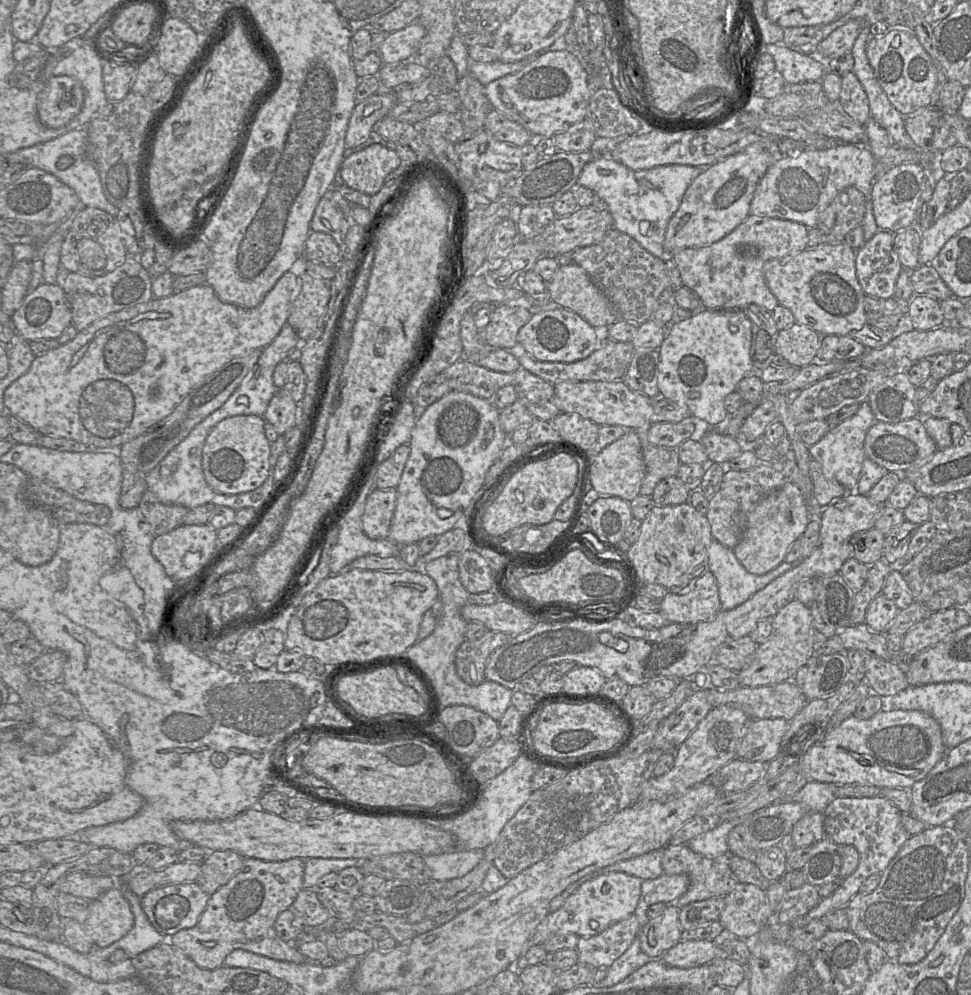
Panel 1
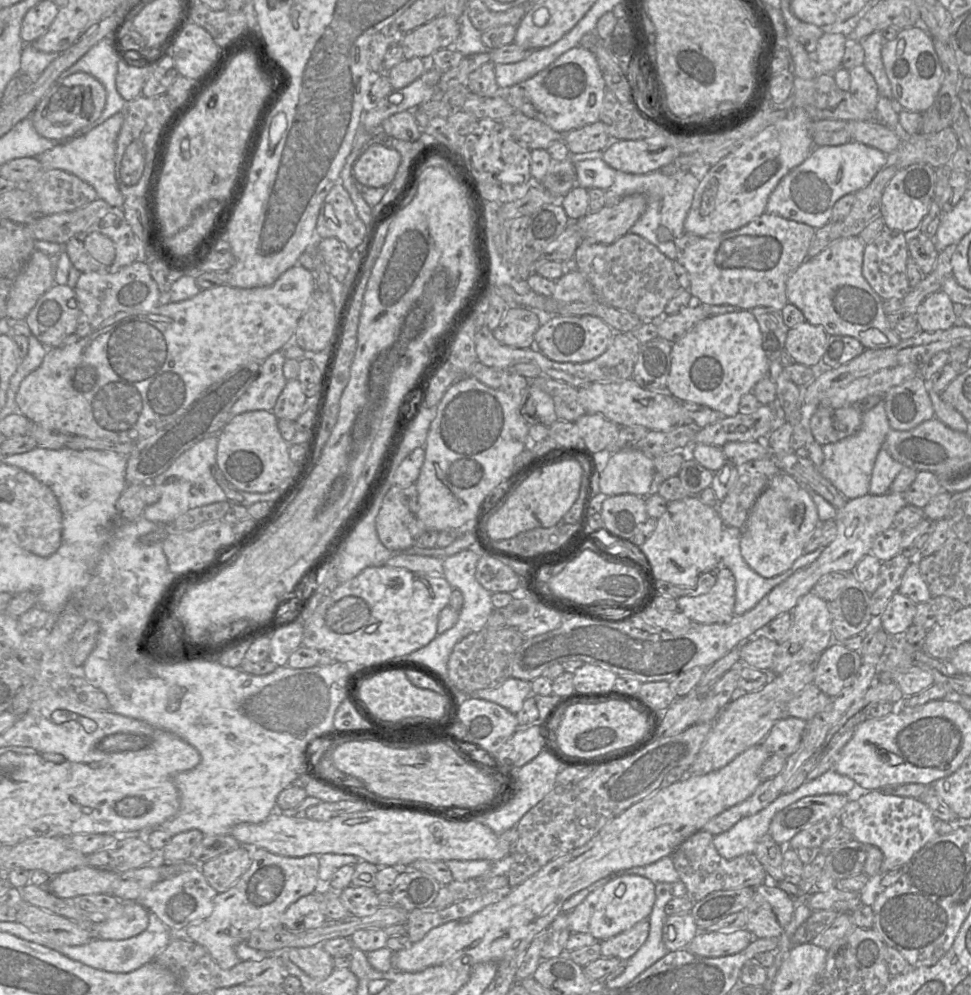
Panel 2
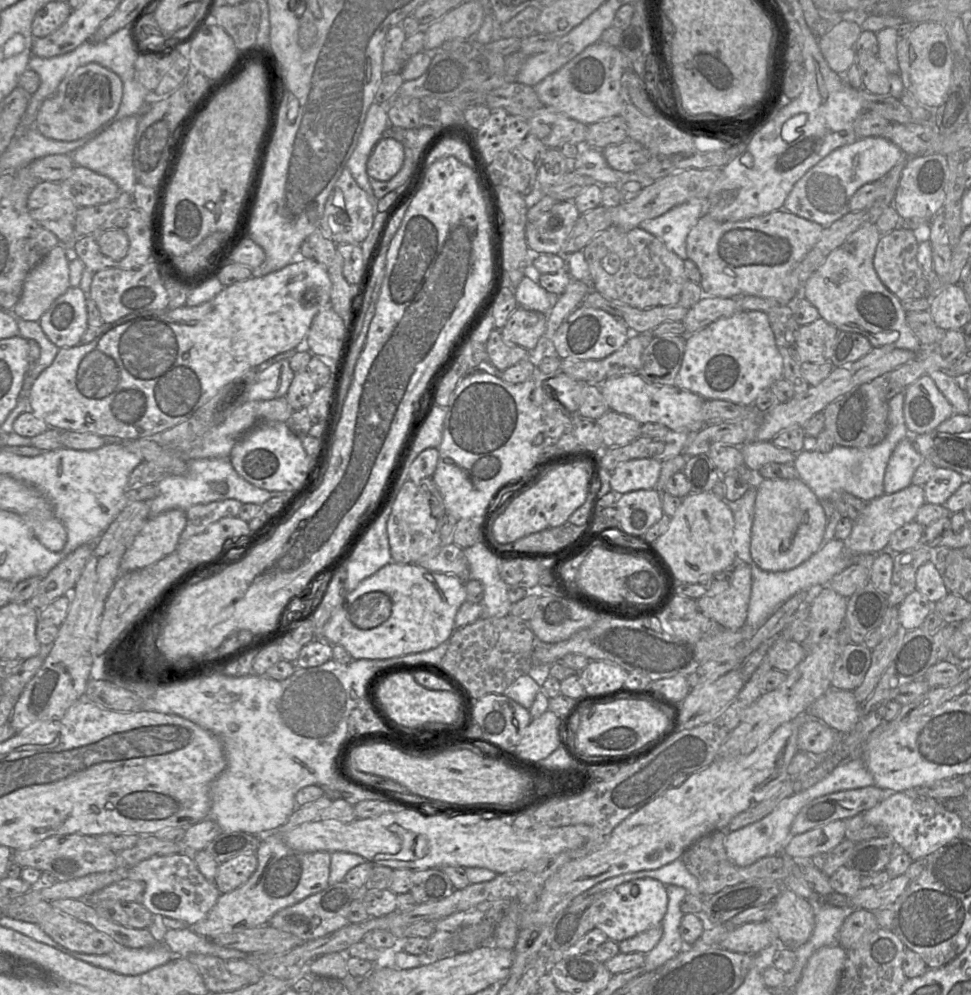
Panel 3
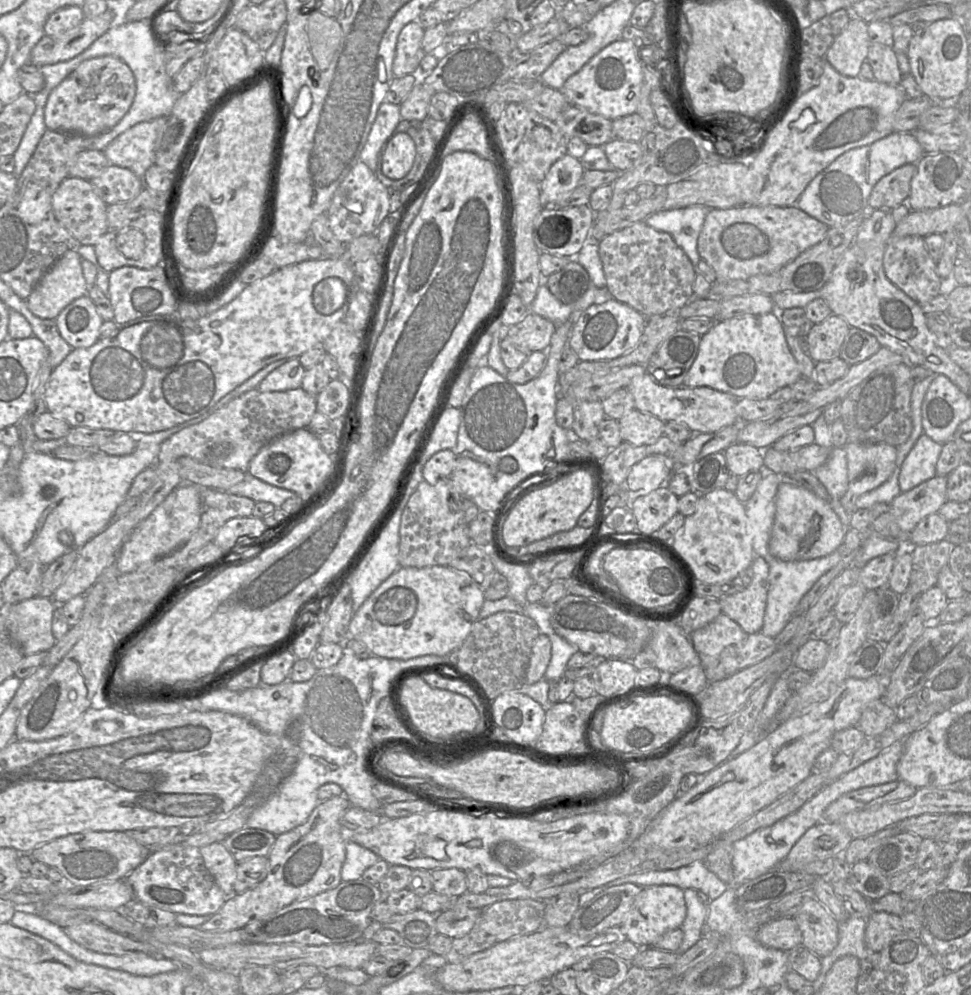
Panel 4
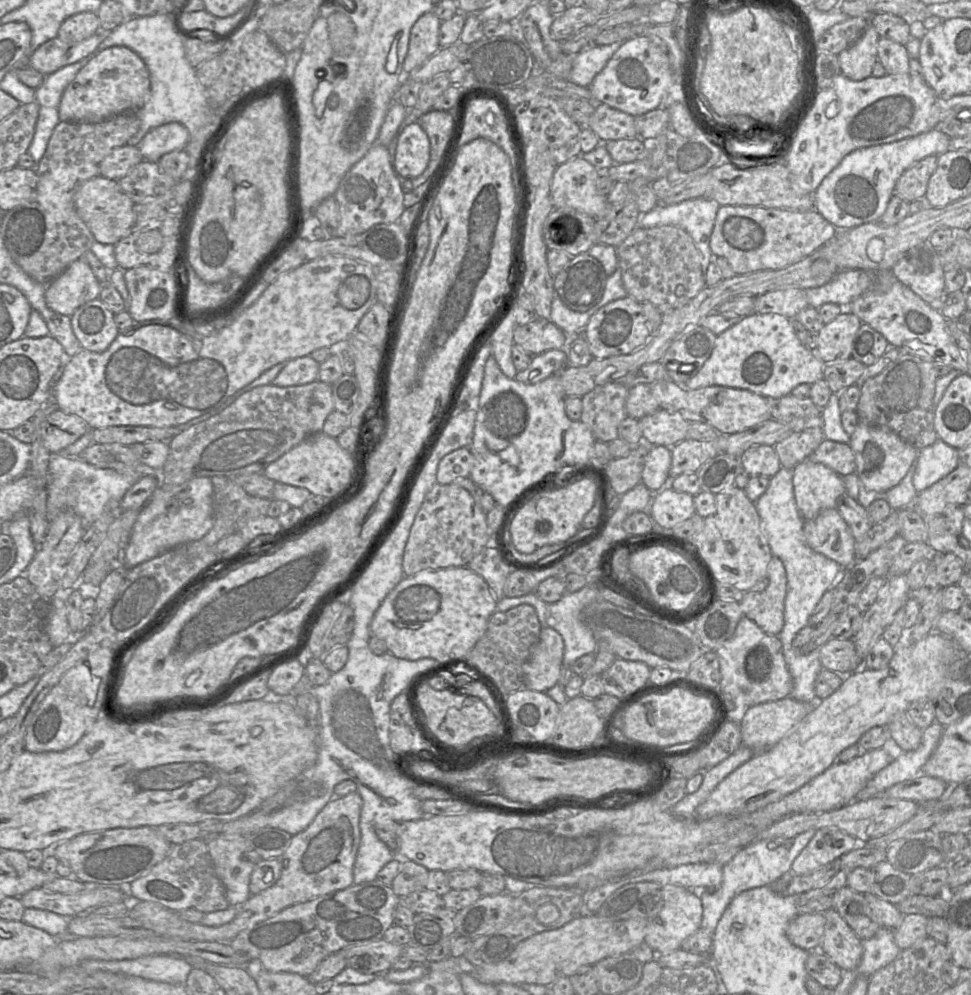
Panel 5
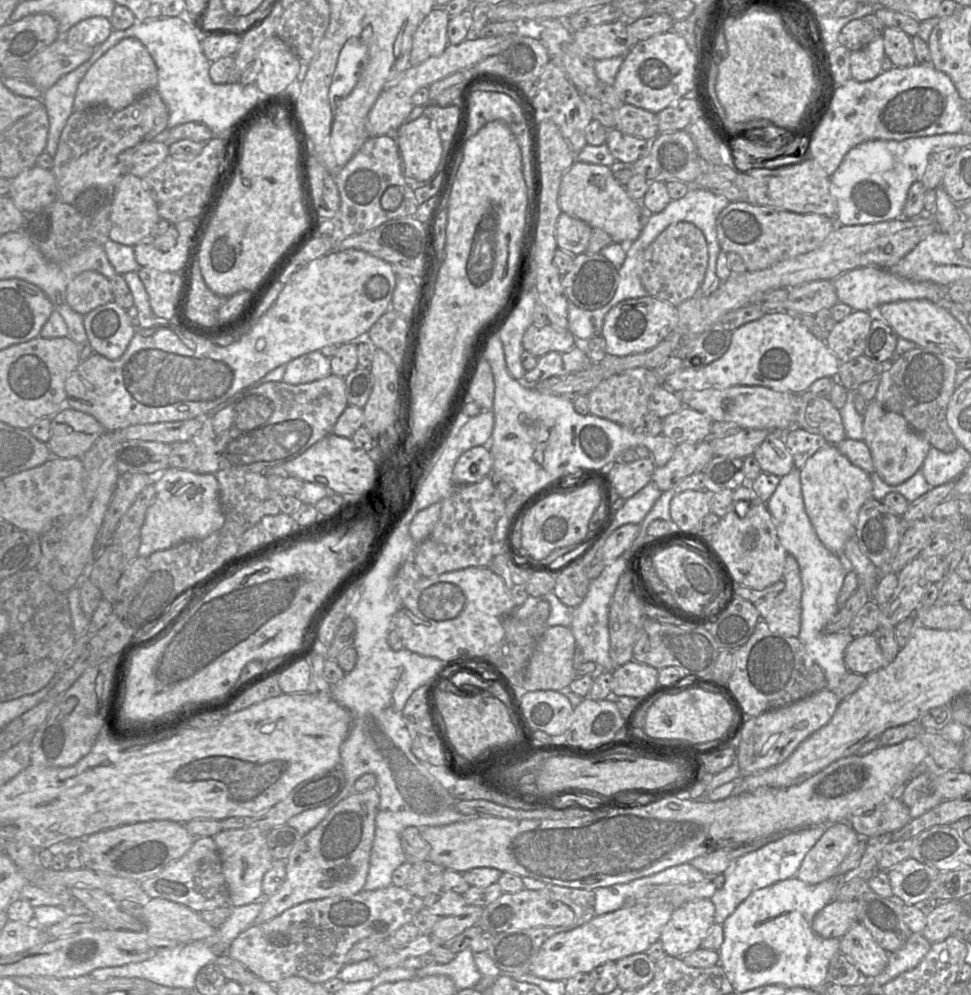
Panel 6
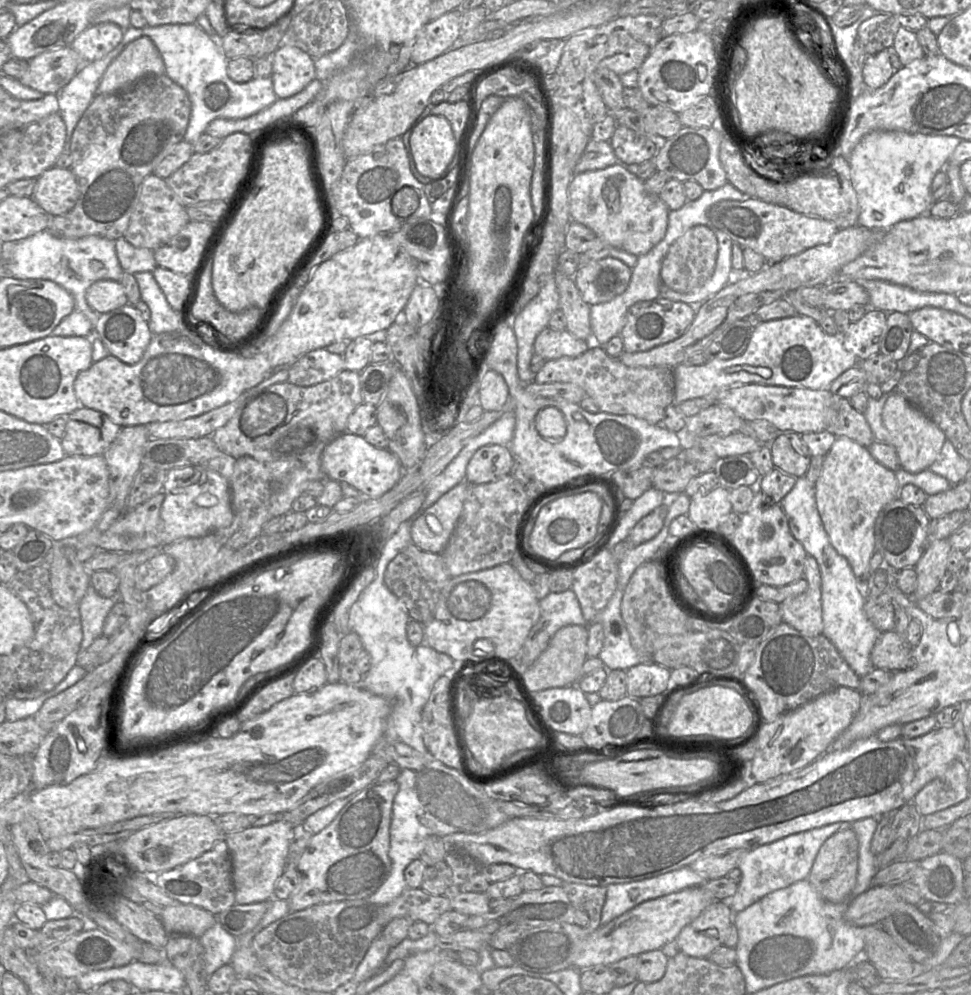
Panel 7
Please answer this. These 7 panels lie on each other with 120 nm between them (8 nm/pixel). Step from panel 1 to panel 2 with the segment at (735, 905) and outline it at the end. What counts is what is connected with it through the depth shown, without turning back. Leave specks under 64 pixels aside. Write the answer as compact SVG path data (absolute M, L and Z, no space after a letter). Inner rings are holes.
M760 884L752 888L754 893L751 902L746 907L747 923L745 928L755 938L780 937L793 917L796 907L795 899L776 886Z

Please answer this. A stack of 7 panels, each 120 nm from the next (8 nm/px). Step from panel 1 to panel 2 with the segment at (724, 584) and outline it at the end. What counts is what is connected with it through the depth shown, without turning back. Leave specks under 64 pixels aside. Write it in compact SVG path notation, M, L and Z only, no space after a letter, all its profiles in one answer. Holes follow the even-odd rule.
M732 528L732 534L729 534L729 539L725 540L725 555L723 557L723 564L727 569L729 569L735 578L735 605L734 613L735 615L741 615L750 609L752 609L764 596L766 596L775 586L782 583L792 574L794 574L799 569L809 566L813 563L822 553L823 548L820 547L808 554L803 554L798 559L796 559L790 569L782 574L775 577L764 578L753 571L748 564L743 559L740 552L740 539L742 536L743 529Z

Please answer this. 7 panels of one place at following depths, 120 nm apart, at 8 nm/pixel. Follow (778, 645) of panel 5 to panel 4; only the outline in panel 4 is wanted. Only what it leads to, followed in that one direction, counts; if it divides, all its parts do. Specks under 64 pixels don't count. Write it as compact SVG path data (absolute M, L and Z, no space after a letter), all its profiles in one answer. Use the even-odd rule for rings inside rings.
M723 613L689 635L709 682L716 682L715 669L724 648L745 640L747 636L739 624Z

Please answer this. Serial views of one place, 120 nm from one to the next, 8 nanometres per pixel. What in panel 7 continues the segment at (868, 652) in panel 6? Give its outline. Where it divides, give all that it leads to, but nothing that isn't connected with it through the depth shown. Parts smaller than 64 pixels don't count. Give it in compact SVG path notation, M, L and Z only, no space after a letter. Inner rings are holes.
M883 632L875 642L870 654L874 668L891 672L908 669L913 647L900 634Z

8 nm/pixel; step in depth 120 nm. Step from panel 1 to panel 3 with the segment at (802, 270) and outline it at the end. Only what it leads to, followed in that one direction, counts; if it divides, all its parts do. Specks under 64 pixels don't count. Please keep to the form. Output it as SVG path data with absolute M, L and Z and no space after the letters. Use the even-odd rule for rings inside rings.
M876 224L864 225L851 233L841 245L829 253L822 265L806 281L801 296L817 308L821 318L840 331L860 333L873 347L908 349L920 355L923 345L906 322L907 311L903 309L901 300L881 282L873 267L874 254L880 237Z

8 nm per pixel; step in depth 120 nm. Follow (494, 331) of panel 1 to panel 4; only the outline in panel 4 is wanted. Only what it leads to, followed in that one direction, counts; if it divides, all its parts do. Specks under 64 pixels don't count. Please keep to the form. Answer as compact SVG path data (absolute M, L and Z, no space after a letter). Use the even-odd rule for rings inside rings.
M528 312L521 322L506 329L506 338L527 356L534 351L546 353L556 327L550 320Z

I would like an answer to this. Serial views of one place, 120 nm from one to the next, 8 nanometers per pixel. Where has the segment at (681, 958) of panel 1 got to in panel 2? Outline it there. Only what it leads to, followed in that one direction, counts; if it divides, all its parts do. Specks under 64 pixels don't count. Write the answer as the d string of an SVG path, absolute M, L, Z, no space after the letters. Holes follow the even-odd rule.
M746 928L733 932L700 932L686 948L696 956L722 957L744 950L755 939Z

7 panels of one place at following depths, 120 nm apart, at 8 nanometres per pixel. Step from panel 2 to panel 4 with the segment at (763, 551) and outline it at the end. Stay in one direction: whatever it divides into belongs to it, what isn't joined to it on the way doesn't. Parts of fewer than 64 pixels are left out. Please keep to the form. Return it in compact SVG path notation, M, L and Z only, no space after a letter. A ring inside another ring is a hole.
M787 481L778 486L775 518L769 540L772 556L784 560L809 560L826 556L842 545L848 527L842 523L828 501Z

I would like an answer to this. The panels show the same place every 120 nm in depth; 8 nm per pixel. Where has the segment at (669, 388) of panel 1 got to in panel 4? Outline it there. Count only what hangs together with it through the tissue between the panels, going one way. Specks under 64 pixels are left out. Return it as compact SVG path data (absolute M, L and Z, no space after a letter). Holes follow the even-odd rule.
M775 310L718 321L701 336L697 357L686 373L683 386L706 386L738 398L764 399L801 377L800 365L788 347L785 328Z

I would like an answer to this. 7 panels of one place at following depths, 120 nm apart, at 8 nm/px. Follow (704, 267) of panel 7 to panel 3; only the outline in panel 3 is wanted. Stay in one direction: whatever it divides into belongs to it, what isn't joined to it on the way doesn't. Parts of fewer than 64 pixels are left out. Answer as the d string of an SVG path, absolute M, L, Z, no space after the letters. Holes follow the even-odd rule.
M611 226L595 235L583 254L590 270L592 290L635 308L678 305L683 287L689 281L684 260L640 227L623 230Z

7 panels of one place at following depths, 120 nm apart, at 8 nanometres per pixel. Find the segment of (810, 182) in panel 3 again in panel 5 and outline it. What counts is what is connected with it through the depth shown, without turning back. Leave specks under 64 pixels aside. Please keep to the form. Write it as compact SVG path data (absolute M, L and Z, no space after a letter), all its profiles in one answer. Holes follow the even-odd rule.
M933 129L917 136L908 137L886 144L858 148L846 155L821 182L814 192L814 209L827 221L833 224L837 231L857 227L859 225L878 221L886 211L893 196L894 187L900 176L918 161L936 155L939 156L950 149L951 138Z

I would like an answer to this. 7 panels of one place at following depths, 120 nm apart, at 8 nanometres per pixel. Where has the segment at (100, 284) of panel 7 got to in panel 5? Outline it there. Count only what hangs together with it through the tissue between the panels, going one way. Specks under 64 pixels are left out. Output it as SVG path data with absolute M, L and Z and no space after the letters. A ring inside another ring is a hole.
M81 258L73 261L45 289L47 306L62 315L71 316L85 303L99 298L100 282Z

